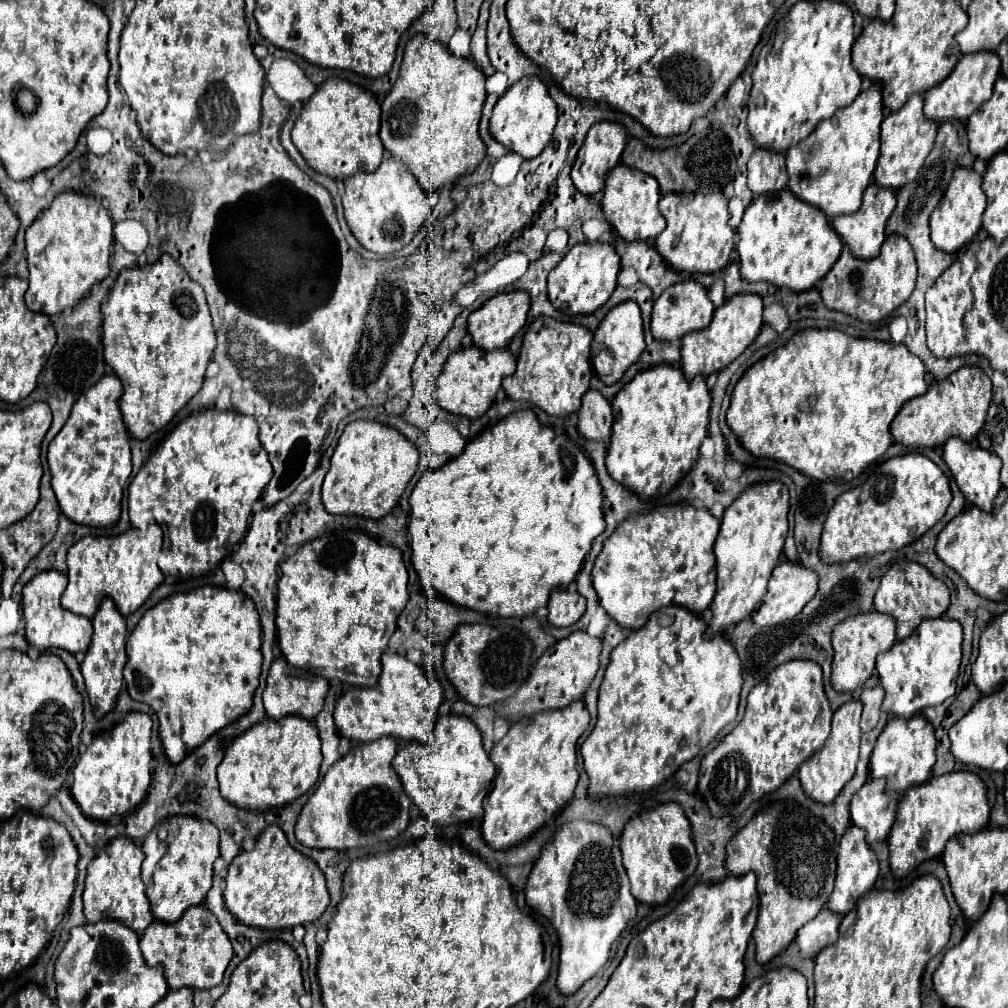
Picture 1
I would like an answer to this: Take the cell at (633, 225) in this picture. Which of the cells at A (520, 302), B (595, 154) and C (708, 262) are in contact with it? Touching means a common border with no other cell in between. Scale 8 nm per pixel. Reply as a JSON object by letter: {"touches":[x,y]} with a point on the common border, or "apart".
{"A":"apart","B":{"touches":[608,174]},"C":{"touches":[664,219]}}

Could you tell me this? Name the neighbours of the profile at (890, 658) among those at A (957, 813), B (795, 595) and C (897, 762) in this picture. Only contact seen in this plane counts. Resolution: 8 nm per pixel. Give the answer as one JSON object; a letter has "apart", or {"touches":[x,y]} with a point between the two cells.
{"A":"apart","B":"apart","C":{"touches":[905,718]}}

